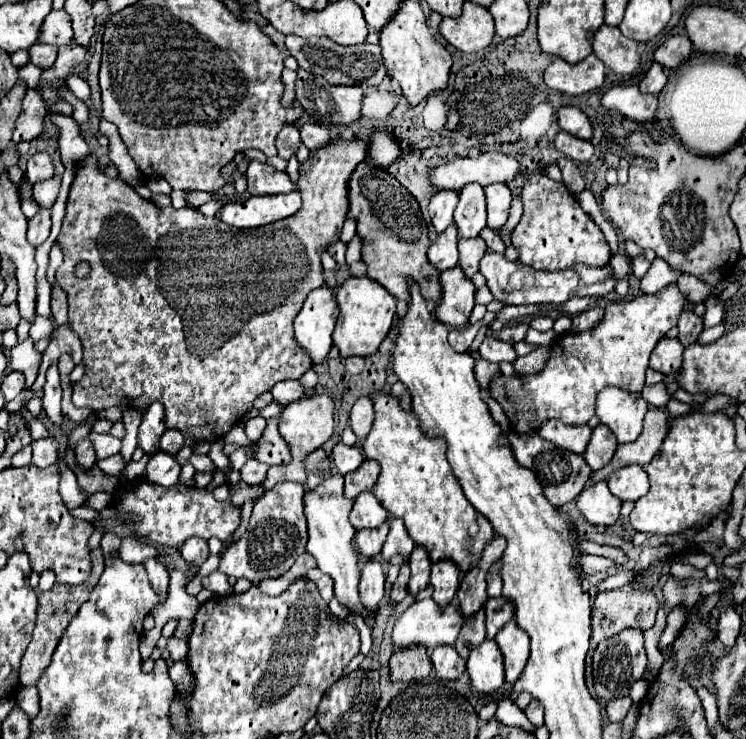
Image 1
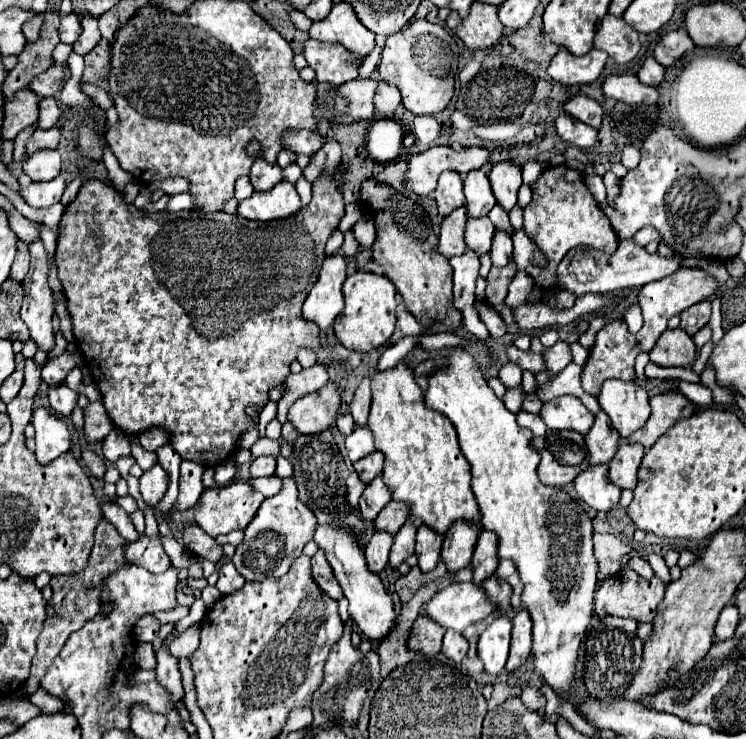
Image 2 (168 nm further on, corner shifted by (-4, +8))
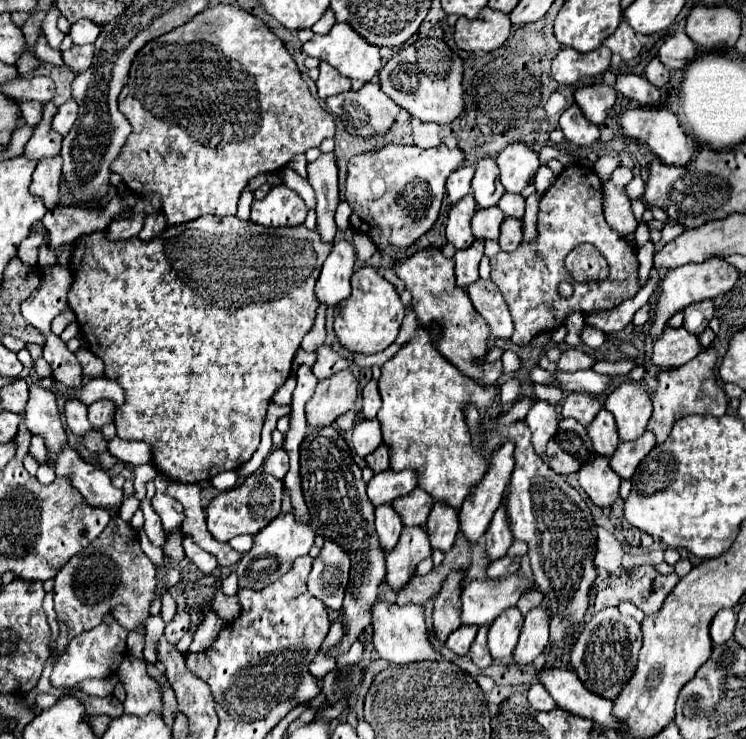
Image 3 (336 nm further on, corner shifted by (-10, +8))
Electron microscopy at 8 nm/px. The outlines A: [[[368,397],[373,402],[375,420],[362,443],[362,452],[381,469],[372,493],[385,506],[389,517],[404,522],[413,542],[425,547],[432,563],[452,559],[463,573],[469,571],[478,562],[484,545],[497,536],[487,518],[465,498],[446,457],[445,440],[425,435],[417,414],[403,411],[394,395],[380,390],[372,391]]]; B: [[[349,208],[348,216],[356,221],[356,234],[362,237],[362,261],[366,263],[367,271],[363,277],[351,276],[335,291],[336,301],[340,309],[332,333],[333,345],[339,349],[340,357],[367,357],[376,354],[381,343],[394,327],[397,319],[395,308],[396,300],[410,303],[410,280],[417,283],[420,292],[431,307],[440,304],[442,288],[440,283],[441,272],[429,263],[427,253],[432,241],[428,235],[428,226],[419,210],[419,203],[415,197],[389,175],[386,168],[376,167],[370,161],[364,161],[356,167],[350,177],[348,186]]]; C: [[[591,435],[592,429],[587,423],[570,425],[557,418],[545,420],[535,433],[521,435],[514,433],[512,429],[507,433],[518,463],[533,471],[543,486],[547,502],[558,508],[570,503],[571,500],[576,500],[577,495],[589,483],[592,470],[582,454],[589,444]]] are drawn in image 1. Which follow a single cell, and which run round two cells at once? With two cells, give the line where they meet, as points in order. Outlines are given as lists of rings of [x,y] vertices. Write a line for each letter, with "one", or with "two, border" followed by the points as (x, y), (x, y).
A: one
B: two, border (367, 276), (376, 280), (396, 299)
C: two, border (535, 432), (555, 445), (575, 451), (581, 455)

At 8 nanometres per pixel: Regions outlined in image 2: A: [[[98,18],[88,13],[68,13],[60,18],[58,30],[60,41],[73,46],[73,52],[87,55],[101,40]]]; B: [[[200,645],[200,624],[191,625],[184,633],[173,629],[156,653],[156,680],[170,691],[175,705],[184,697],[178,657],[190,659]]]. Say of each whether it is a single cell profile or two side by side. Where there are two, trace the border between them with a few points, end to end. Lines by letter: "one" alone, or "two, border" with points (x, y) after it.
A: two, border (78, 14), (81, 31), (72, 44)
B: two, border (183, 633), (169, 648), (171, 653), (177, 657)

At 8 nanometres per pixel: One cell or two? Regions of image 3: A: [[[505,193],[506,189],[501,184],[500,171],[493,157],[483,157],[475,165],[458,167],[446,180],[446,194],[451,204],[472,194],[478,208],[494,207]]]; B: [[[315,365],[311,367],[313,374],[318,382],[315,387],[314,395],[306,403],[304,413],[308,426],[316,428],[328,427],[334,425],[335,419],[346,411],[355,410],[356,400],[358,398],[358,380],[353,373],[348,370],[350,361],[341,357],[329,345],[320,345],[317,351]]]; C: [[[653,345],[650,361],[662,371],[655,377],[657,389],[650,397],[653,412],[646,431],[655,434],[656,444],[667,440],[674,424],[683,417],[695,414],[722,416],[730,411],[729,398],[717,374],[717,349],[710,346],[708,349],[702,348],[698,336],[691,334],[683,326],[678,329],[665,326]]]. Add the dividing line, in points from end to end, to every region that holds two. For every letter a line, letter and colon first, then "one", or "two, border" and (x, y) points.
A: two, border (475, 165), (473, 176), (470, 180), (472, 193)
B: two, border (347, 370), (339, 370), (326, 378), (318, 380)
C: two, border (702, 348), (688, 362), (677, 367), (664, 368), (662, 370)

